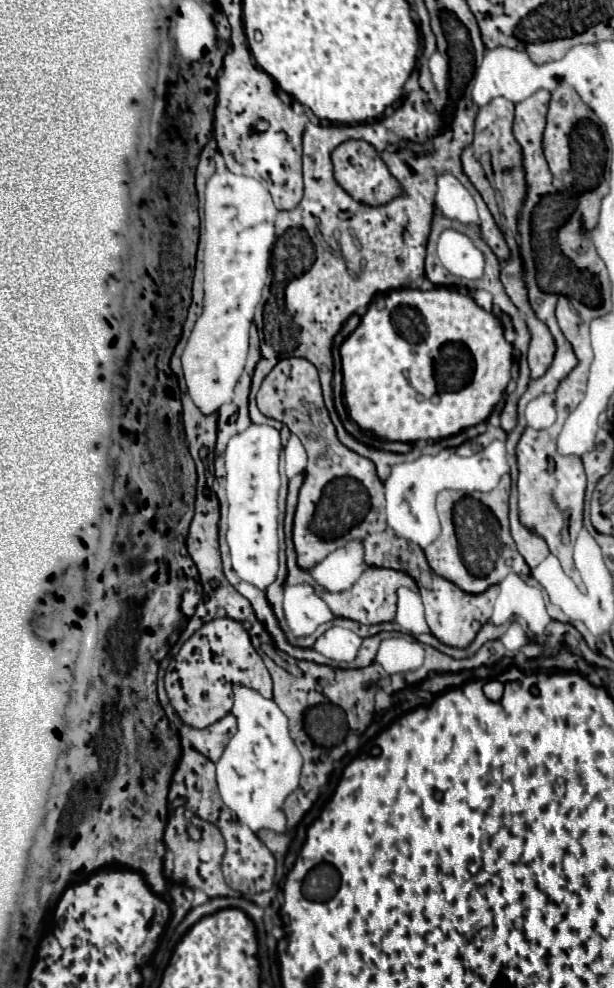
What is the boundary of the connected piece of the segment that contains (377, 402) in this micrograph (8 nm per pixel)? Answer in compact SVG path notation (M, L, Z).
M453 288L433 290L391 290L379 294L355 332L341 344L343 386L351 418L363 428L373 430L385 440L417 442L441 440L475 426L491 414L501 400L513 364L513 346L505 340L501 320L483 310L467 294Z

